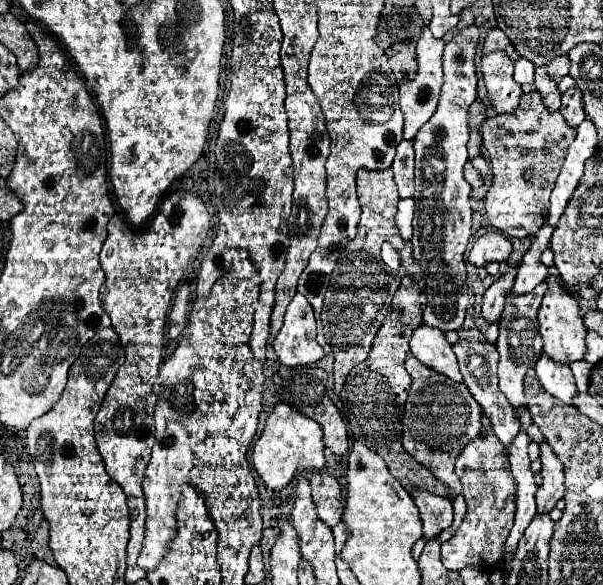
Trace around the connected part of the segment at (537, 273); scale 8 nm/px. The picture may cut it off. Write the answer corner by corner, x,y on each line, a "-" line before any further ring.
544,223
540,233
534,235
532,247
528,249
528,253
524,255
524,259
518,267
518,277
516,277
516,283
514,283
514,289
512,289
516,295
530,293
538,283
542,283
548,277
548,269
542,265
540,255
548,247
552,231
554,229
548,223

